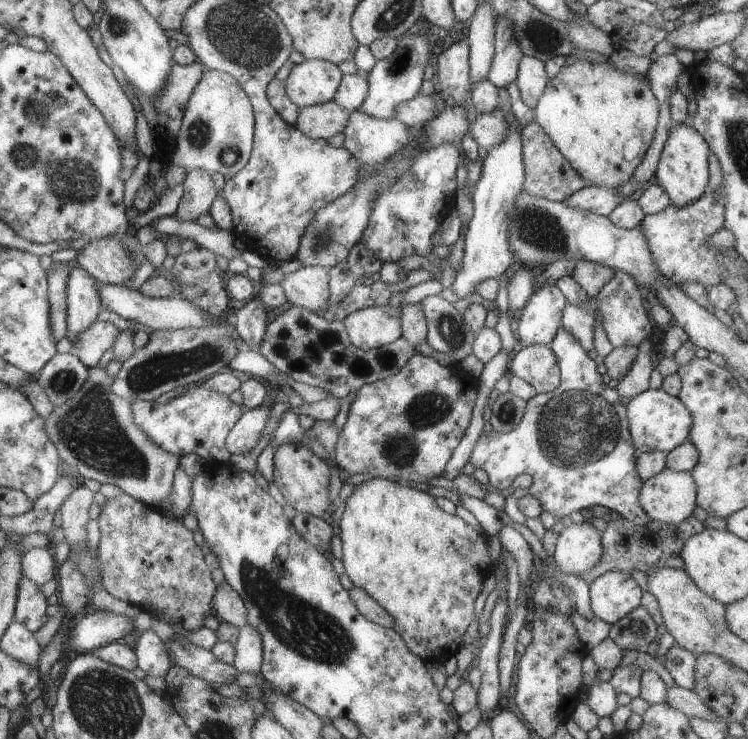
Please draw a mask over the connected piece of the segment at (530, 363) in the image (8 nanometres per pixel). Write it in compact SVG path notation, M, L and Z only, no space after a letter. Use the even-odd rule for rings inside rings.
M526 345L510 364L510 374L526 380L536 393L548 394L562 383L558 360L548 345Z

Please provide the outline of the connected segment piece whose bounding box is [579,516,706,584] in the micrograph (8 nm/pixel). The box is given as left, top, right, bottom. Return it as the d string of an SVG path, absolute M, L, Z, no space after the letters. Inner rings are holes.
M692 516L676 525L664 525L658 521L650 520L646 526L644 524L635 526L626 518L616 518L613 522L608 523L608 527L602 532L601 542L604 546L602 560L598 562L598 566L584 572L579 578L591 584L598 576L614 569L628 572L639 570L650 574L654 568L660 568L660 566L674 569L683 568L684 562L681 553L686 545L686 540L690 540L694 534L704 531L705 528L704 522L700 522Z

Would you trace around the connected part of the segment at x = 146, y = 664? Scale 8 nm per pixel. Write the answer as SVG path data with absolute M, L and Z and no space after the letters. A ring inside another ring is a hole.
M148 630L137 636L135 652L138 667L150 677L165 678L174 666L164 642L154 630Z

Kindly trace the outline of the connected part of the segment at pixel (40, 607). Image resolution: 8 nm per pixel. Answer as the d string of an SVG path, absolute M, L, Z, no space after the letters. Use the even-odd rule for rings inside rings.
M22 576L16 600L14 621L24 624L32 633L37 632L49 620L46 613L48 598L30 578Z

